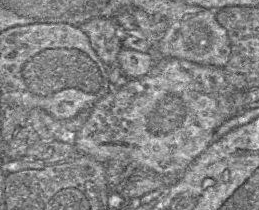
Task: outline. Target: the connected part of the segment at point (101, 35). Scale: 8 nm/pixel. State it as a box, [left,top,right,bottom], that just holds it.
[79,18,124,66]

